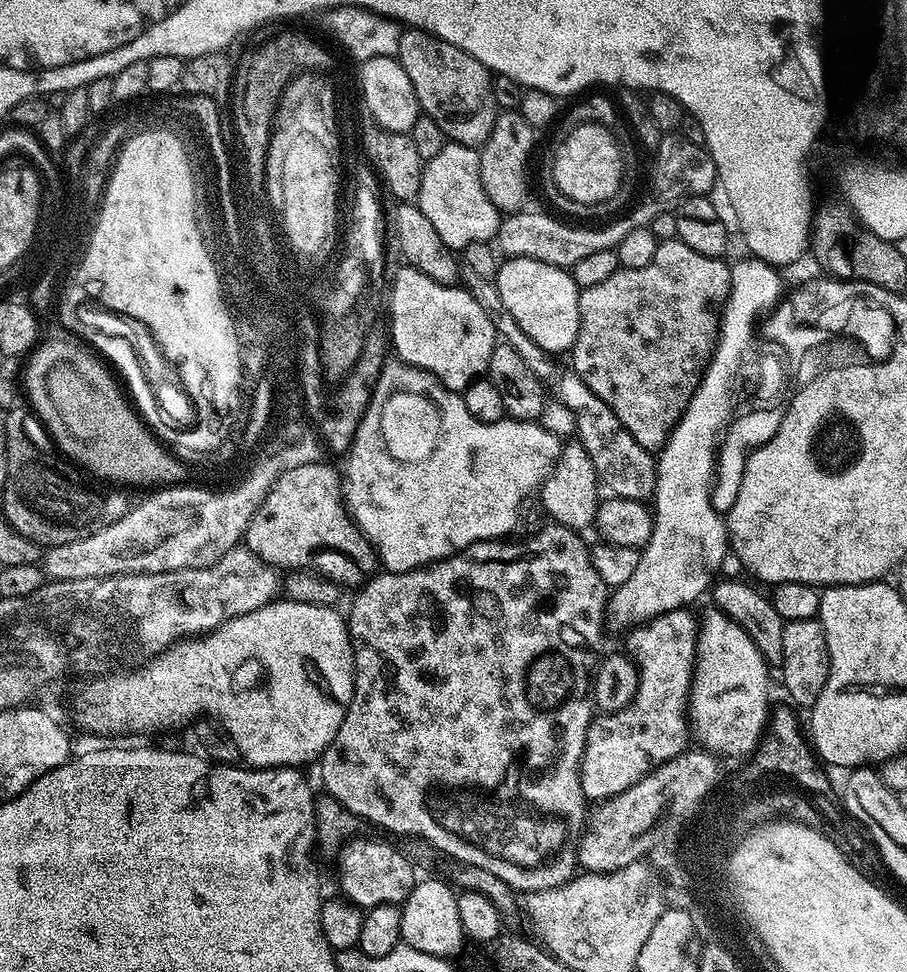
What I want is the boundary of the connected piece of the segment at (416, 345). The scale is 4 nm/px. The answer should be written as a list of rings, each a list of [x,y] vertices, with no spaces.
[[[411,266],[393,278],[390,344],[403,363],[434,374],[450,391],[463,393],[487,373],[497,343],[496,328],[467,288],[439,284]]]

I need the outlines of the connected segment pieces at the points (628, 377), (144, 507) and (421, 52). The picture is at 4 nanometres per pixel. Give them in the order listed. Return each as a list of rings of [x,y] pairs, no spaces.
[[[665,240],[654,250],[650,266],[638,270],[619,268],[598,286],[580,289],[578,338],[570,353],[571,371],[576,372],[610,410],[630,430],[634,442],[649,450],[663,448],[668,436],[682,418],[690,398],[720,339],[720,317],[732,285],[731,267],[723,259],[698,254],[682,241]]]
[[[266,467],[255,475],[252,473],[246,484],[223,493],[187,484],[161,487],[148,494],[137,508],[136,505],[129,507],[128,513],[118,518],[114,526],[98,530],[98,534],[90,534],[90,538],[47,549],[42,561],[45,577],[49,581],[81,580],[208,568],[241,543],[250,518],[265,500],[279,473],[277,467]]]
[[[414,27],[401,31],[398,59],[414,86],[421,113],[434,118],[451,143],[476,148],[488,141],[498,107],[493,92],[494,76],[485,64],[466,54],[466,50]]]

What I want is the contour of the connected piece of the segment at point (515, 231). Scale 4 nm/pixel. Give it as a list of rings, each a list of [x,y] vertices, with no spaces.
[[[521,210],[505,215],[500,221],[498,233],[498,248],[505,257],[521,256],[534,258],[538,262],[546,262],[550,266],[571,269],[581,258],[587,258],[588,252],[596,253],[592,248],[592,236],[596,236],[596,226],[575,228],[572,224],[563,224],[544,212],[528,212]]]

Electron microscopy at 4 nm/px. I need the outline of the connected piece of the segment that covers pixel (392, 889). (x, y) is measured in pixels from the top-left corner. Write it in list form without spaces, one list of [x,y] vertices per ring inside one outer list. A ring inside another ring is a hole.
[[[376,840],[356,841],[346,844],[339,853],[340,888],[347,899],[365,910],[383,904],[403,905],[404,900],[418,883],[418,875],[412,867],[413,861],[403,851],[400,852],[390,844],[382,844]]]

